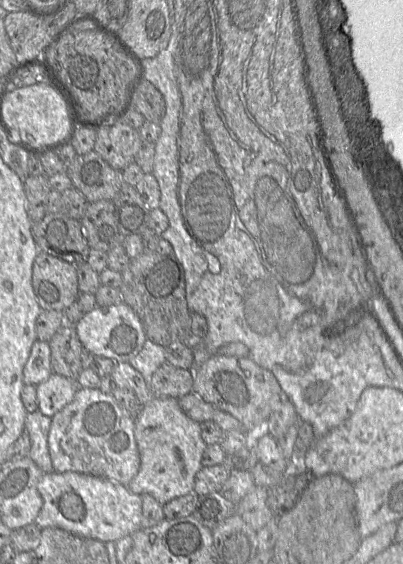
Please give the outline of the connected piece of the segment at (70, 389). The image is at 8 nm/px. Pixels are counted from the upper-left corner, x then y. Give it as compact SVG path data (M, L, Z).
M52 372L48 379L36 386L38 410L52 418L73 400L78 388L76 381Z

